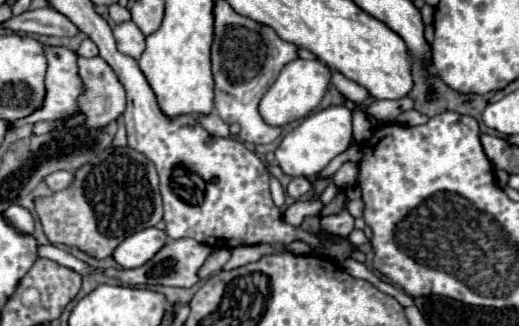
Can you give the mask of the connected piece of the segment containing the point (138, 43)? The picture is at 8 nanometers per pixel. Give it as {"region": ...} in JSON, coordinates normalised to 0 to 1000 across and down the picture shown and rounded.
{"region":[[[241,64],[229,71],[218,89],[222,126],[225,126],[225,150],[241,169],[252,169],[256,181],[268,181],[272,163],[279,156],[279,107],[268,95],[268,83],[256,64]]]}

